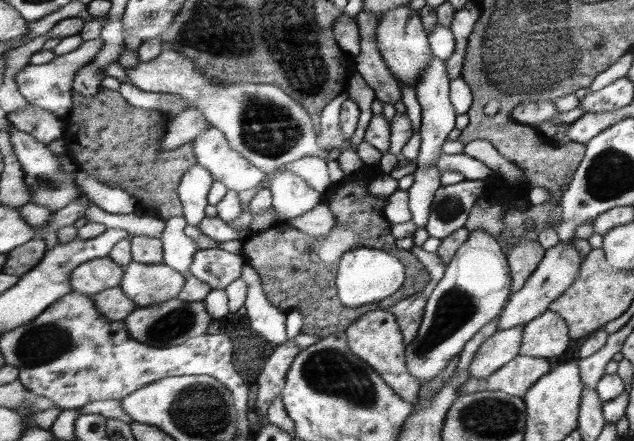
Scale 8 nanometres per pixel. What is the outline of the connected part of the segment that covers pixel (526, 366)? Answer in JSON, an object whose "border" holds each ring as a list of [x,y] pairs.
{"border":[[[520,355],[513,357],[508,365],[502,366],[497,373],[487,379],[469,378],[457,398],[463,398],[467,394],[487,391],[502,391],[512,396],[522,398],[527,390],[549,371],[549,362],[544,358]]]}

